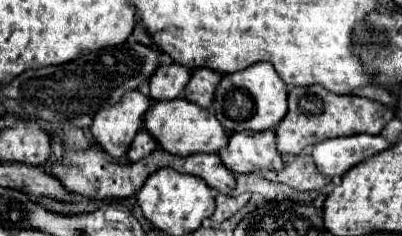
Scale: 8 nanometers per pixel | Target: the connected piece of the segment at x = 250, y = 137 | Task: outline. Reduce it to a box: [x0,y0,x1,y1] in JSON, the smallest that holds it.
[219,132,283,174]

